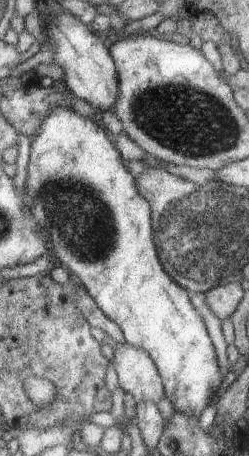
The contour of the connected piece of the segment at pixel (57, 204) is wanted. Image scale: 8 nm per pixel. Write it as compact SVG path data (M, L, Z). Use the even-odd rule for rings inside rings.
M52 108L52 112L48 112L48 116L44 119L40 130L36 132L36 136L31 139L30 159L27 166L27 179L25 182L26 192L28 192L29 203L32 206L32 212L35 218L40 222L40 228L52 240L52 250L56 252L56 258L60 260L62 267L70 274L71 277L78 280L81 286L94 299L98 308L115 322L124 334L126 343L136 348L143 348L144 352L151 355L155 362L156 368L159 369L160 376L163 379L163 388L166 390L166 398L170 400L176 412L188 414L192 418L199 418L204 411L206 402L200 402L200 392L206 390L206 382L210 388L218 388L222 382L222 376L218 372L218 360L216 360L216 352L214 345L206 326L200 318L200 314L194 310L194 306L188 300L188 292L184 289L163 267L162 261L159 259L158 246L154 246L154 234L152 234L151 203L144 200L143 193L139 191L138 181L135 175L127 167L127 163L123 160L122 155L116 146L110 142L108 134L102 130L102 126L98 122L86 120L82 116L78 116L78 112L71 108Z

